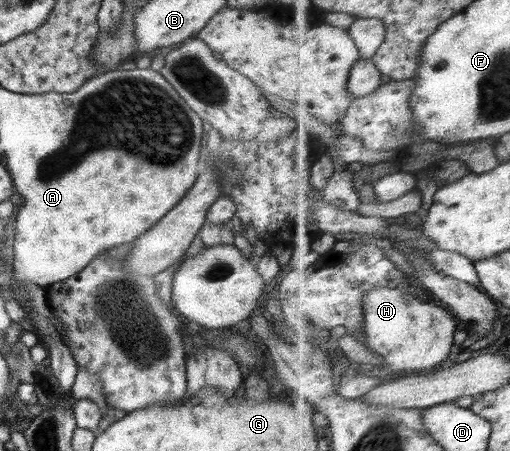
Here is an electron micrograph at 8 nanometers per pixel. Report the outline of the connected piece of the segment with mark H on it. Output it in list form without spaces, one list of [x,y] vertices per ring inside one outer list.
[[[375,288],[365,299],[365,314],[366,337],[363,344],[383,356],[392,370],[431,370],[445,362],[453,352],[459,321],[444,304],[419,300],[417,296],[401,292],[399,288]]]

